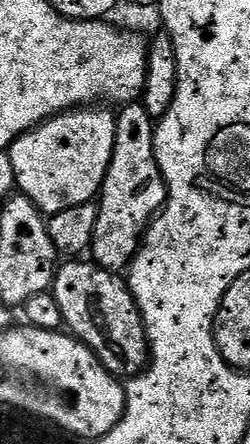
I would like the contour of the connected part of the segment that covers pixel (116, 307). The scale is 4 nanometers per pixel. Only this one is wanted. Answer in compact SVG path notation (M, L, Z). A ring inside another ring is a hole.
M72 258L56 269L50 293L62 312L63 327L95 352L100 364L117 378L131 378L145 371L150 359L148 336L132 291L119 275L95 262Z

